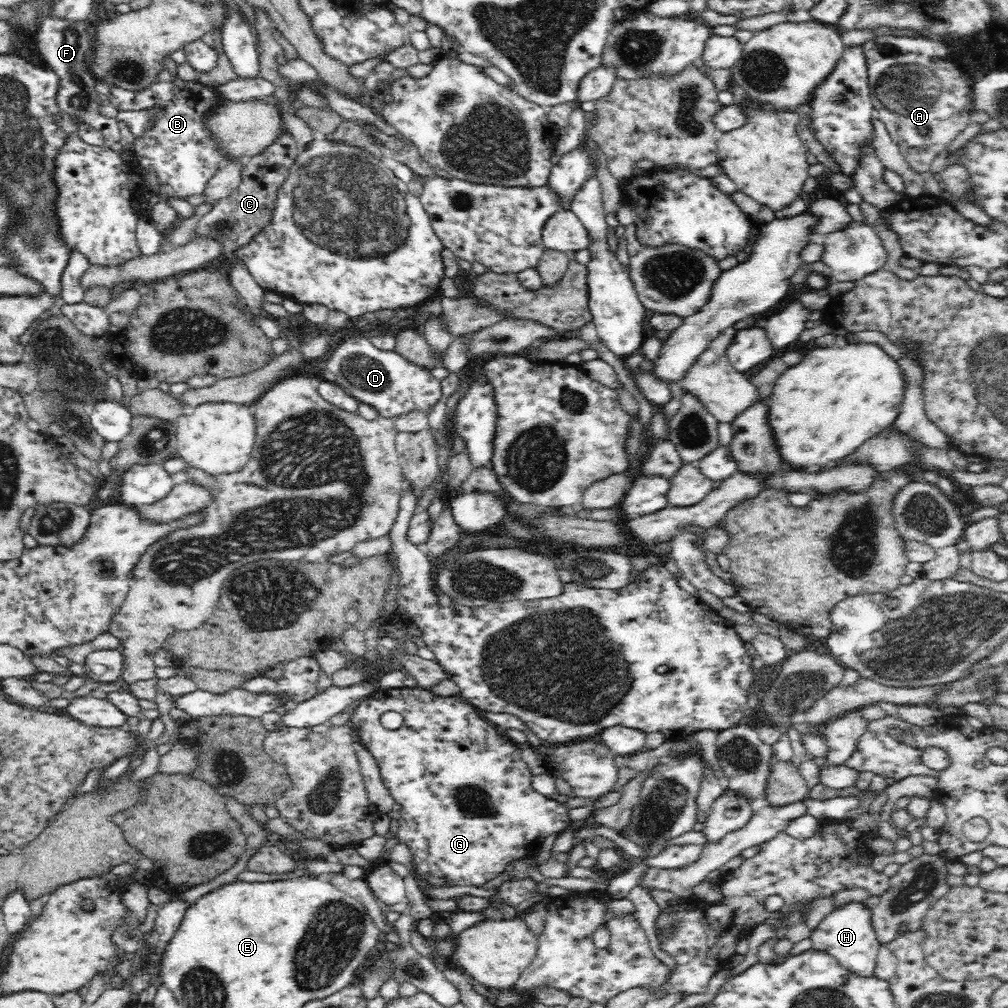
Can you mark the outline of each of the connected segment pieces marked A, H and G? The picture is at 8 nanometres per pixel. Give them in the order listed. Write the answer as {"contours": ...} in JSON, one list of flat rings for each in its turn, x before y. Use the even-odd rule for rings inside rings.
{"contours":[[[880,35,864,42,862,47,864,47,868,60,867,71,871,88,871,101,878,112,878,118,884,122,892,142,898,147,908,168,911,168,914,172,925,175,936,156,944,152,946,145,951,143,970,123,970,120,972,120,973,112,976,111,976,97,972,96,972,88,976,88,976,84,972,84,972,80,968,80,968,76,964,76,964,72,960,72,960,68,956,68,956,64,952,64,952,56,950,56,950,50,952,50,951,40,945,42,944,40,940,40,940,38,935,39,933,36,910,37,906,35]],[[849,902,836,908,816,930,811,930,812,949,824,952,836,959,848,972,868,978,874,976,880,943,872,928,872,909,862,902]],[[421,687,416,688,390,688,380,689,374,691,372,696,368,696,362,700,358,707,354,708,350,714,350,721,352,721,353,727,360,729,360,737,362,737,362,743,368,751,372,752,376,757,380,774,383,783,386,788,390,790,392,798,396,801,396,804,400,804,400,814,402,814,402,820,406,822,406,826,398,826,396,836,400,843,406,844,412,852,412,866,410,866,410,874,413,876,416,874,417,885,422,891,426,900,434,900,430,896,430,888,432,888,432,882,428,880,430,876,432,878,442,878,446,880,447,886,475,886,476,888,482,888,484,884,488,884,488,881,494,880,501,873,511,866,511,862,514,860,524,860,528,858,535,858,544,844,544,840,548,836,554,836,554,834,560,834,562,830,566,830,570,821,570,806,558,800,552,800,548,796,543,796,540,792,536,792,532,787,531,780,532,773,528,769,526,762,522,760,520,755,522,747,514,744,503,733,501,728,486,722,486,717,483,712,472,703,469,703,461,696,436,696,432,694,428,689],[388,710,394,710,398,714,402,714,405,718,400,728,396,730,390,730,384,728,380,723,380,716]]]}

